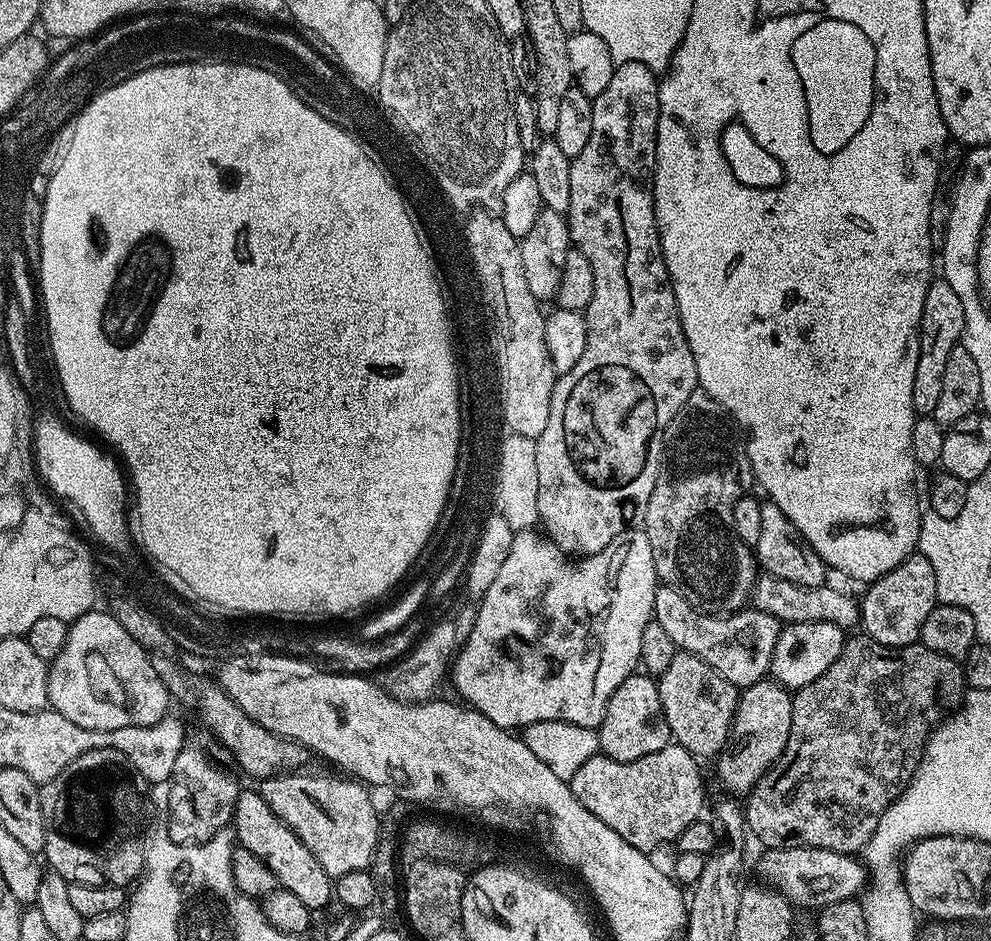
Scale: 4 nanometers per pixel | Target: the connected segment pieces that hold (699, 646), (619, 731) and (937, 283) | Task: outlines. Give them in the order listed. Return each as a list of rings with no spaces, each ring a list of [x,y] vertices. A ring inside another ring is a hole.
[[[661,583],[656,589],[652,615],[658,626],[666,629],[666,635],[675,642],[679,651],[702,658],[706,666],[718,670],[718,674],[722,674],[726,682],[736,685],[737,689],[746,689],[769,675],[774,642],[778,642],[782,627],[778,618],[751,606],[723,616],[701,612],[677,588],[671,588],[665,583]]]
[[[647,674],[626,677],[622,686],[614,690],[598,731],[600,752],[618,762],[634,762],[638,758],[646,758],[646,754],[654,754],[654,750],[666,747],[672,740],[672,731],[662,710],[657,681]]]
[[[943,278],[933,279],[932,285],[926,290],[926,302],[922,306],[918,370],[914,370],[914,410],[917,417],[931,416],[934,406],[938,406],[946,361],[950,350],[961,343],[965,322],[964,307],[958,294],[954,294],[954,286],[950,286]]]

